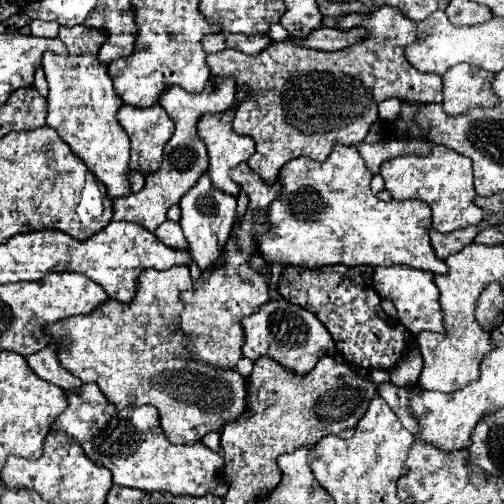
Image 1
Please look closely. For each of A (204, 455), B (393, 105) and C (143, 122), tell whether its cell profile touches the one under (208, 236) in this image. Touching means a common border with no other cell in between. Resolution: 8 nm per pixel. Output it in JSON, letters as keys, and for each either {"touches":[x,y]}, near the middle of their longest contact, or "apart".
{"A":"apart","B":"apart","C":"apart"}

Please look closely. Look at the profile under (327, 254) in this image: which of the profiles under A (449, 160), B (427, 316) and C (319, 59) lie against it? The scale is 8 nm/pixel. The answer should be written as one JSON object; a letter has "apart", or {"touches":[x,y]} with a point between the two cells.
{"A":{"touches":[418,199]},"B":{"touches":[407,265]},"C":{"touches":[313,159]}}

